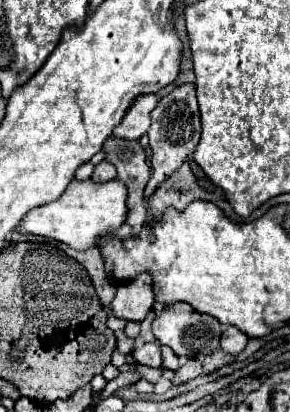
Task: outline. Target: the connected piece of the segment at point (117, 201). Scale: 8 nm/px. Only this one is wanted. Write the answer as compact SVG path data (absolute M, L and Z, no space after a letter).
M114 178L104 184L96 184L92 180L72 180L58 200L30 210L18 224L18 230L54 238L74 250L90 250L98 246L104 234L116 232L126 222L126 212L126 186L120 180Z

